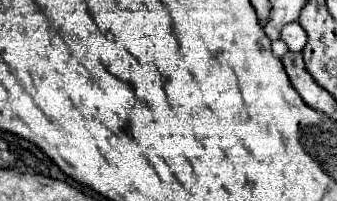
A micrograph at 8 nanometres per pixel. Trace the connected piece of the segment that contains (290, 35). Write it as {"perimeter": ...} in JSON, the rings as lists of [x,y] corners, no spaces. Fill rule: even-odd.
{"perimeter":[[[291,22],[291,24],[283,26],[281,40],[287,44],[287,48],[291,52],[303,52],[303,48],[307,46],[307,34],[299,22]]]}

